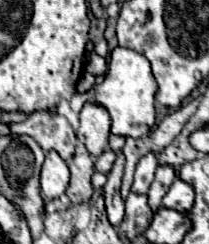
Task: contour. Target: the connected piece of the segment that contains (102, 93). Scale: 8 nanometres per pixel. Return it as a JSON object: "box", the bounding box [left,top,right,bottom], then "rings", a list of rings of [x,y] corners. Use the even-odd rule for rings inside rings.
{"box":[76,46,157,138],"rings":[[[117,46],[109,54],[109,68],[107,68],[105,80],[101,84],[96,84],[95,76],[85,72],[77,83],[76,91],[83,93],[92,88],[95,90],[95,102],[105,106],[111,116],[111,132],[113,134],[143,138],[151,132],[151,128],[155,124],[157,82],[151,74],[151,64],[143,54]]]}

